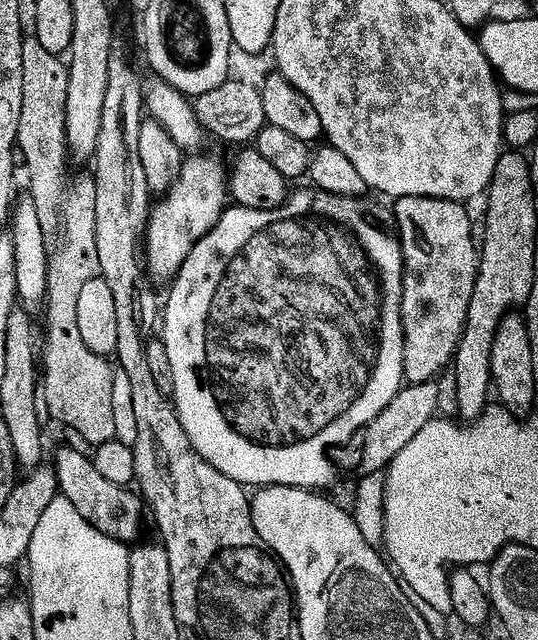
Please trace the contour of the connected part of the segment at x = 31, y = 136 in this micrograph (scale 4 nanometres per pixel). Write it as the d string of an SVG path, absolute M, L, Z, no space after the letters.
M27 35L22 42L22 67L24 81L22 85L21 120L18 122L16 139L21 157L26 157L30 190L28 196L36 204L36 216L40 216L40 228L48 239L49 250L46 259L48 280L46 281L46 344L40 350L40 398L44 410L58 422L63 422L70 430L75 430L80 437L91 444L99 444L115 437L113 419L113 380L115 367L110 366L105 357L88 348L77 328L77 300L85 288L86 282L99 277L99 257L96 254L96 215L93 177L78 178L66 190L66 160L68 151L65 136L65 104L67 90L67 63L57 54L52 54L40 44L33 35Z

